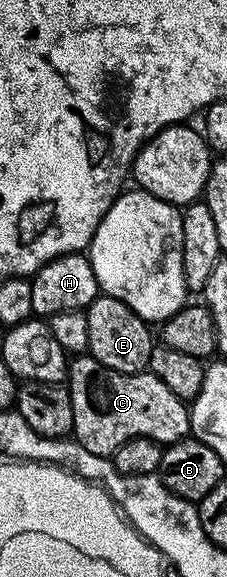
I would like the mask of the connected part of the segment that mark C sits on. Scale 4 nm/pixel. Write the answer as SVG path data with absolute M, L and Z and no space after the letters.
M80 354L68 365L66 387L74 406L75 443L90 454L108 458L130 438L150 438L162 446L176 444L189 435L189 405L173 394L153 372L122 374L102 366L95 358Z

